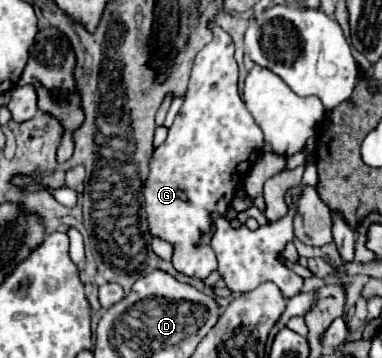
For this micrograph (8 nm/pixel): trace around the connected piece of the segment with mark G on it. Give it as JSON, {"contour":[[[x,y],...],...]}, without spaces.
{"contour":[[[212,25],[214,39],[208,43],[194,59],[190,85],[186,91],[186,101],[180,107],[174,125],[168,129],[166,141],[152,151],[150,157],[150,173],[144,183],[144,197],[146,197],[146,217],[148,217],[148,231],[152,237],[164,239],[174,245],[174,269],[186,277],[204,279],[216,269],[216,257],[208,247],[206,237],[210,237],[210,223],[212,213],[224,215],[236,197],[238,189],[242,189],[246,175],[258,161],[260,153],[264,151],[264,135],[250,111],[246,109],[240,93],[238,93],[238,63],[234,59],[234,43],[232,37]]]}

